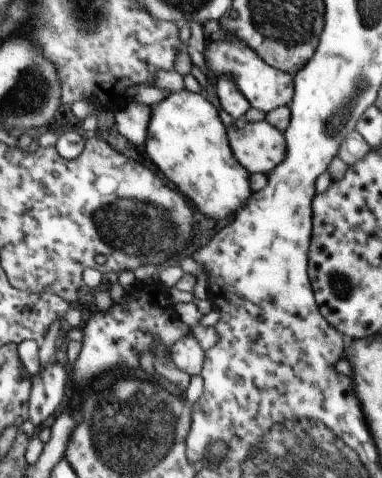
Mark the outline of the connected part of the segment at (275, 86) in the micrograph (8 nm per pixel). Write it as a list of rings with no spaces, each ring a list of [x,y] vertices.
[[[228,36],[223,41],[206,42],[204,56],[210,70],[218,76],[229,75],[235,81],[252,107],[267,114],[276,108],[290,106],[294,95],[294,77],[263,62],[241,39]]]

